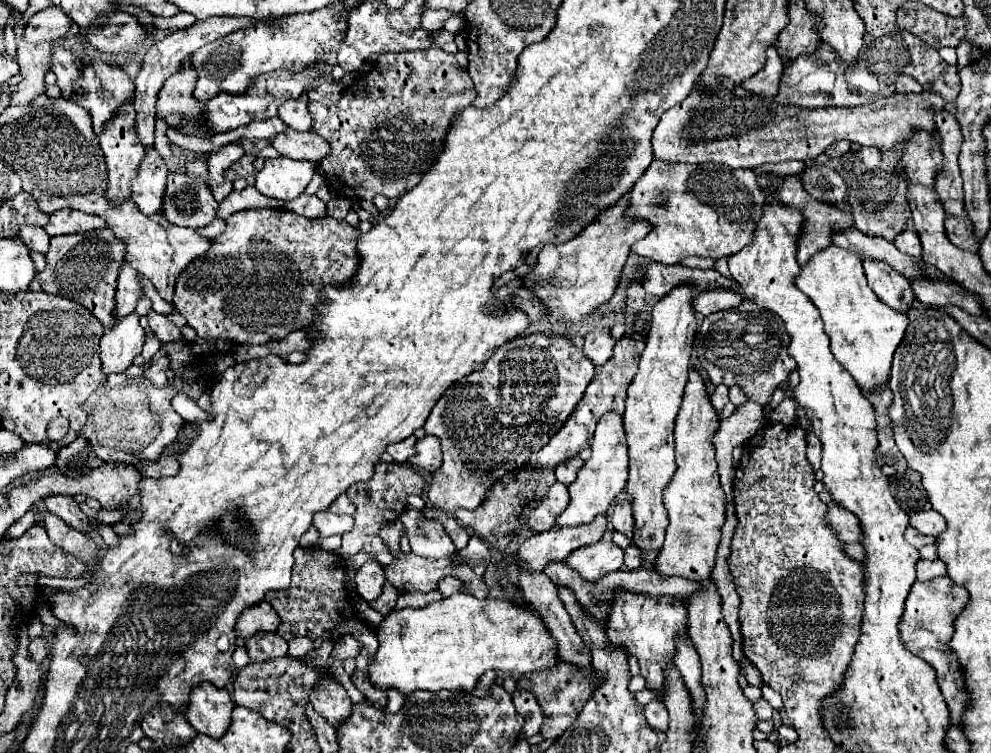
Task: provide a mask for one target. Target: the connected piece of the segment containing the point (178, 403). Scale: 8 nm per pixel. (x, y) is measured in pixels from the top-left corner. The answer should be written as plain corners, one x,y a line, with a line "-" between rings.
180,390
178,394
174,394
174,398
172,398
172,408
174,408
184,420
206,420
206,418
210,418
210,412
200,410
200,408
196,406
196,402
194,402
188,394
184,394
182,390

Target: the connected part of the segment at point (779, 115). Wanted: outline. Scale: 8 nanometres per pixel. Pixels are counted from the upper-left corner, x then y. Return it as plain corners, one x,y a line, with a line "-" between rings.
694,86
684,102
662,114
652,136
652,148
656,160
674,164
716,162
730,168
756,168
784,160
812,162
838,140
892,150
920,130
934,132
934,114
944,110
944,104
946,102
934,92
896,92
866,106
798,110
794,106
778,106
776,102
750,94
740,86
734,86
734,90
718,90
718,94
702,94
702,86

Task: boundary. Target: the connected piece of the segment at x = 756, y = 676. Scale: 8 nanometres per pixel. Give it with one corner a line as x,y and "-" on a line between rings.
744,660
742,664
744,664
744,670
746,670
746,680
748,680
748,684
750,684
750,686
762,686
764,682
762,682
762,676
760,676
758,668
756,668
754,664
750,664
748,660

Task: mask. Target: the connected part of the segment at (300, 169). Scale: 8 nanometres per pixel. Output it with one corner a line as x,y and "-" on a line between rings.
278,156
274,160
266,160
264,168
256,174
254,186
264,196
270,196
282,202
294,200
304,192
314,172
316,172
316,166
312,162

